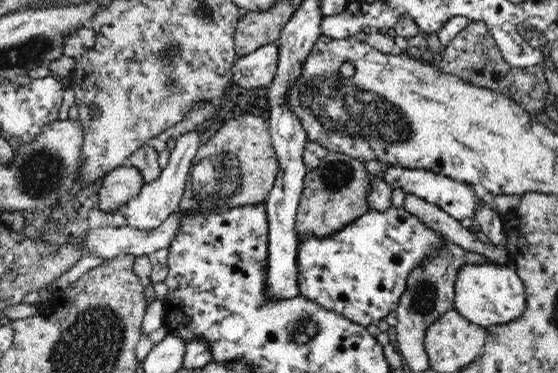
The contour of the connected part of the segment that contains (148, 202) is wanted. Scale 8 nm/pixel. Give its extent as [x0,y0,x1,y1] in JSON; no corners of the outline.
[117,132,202,232]

